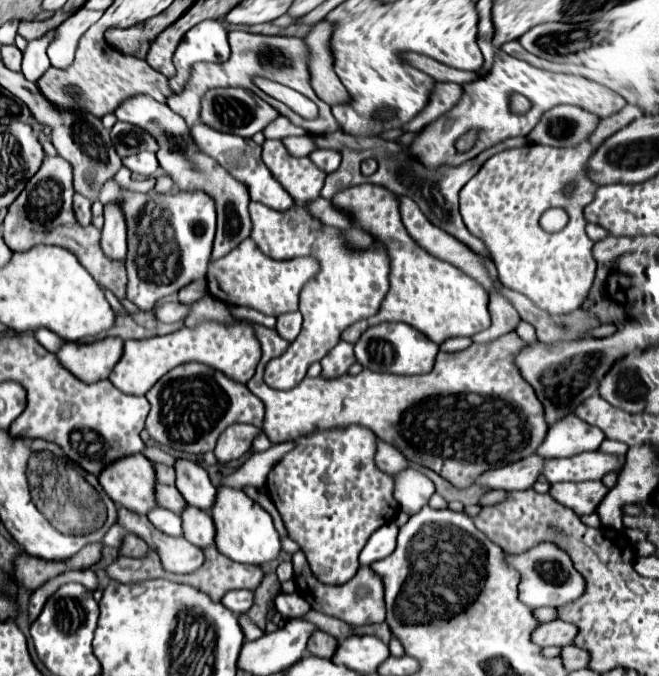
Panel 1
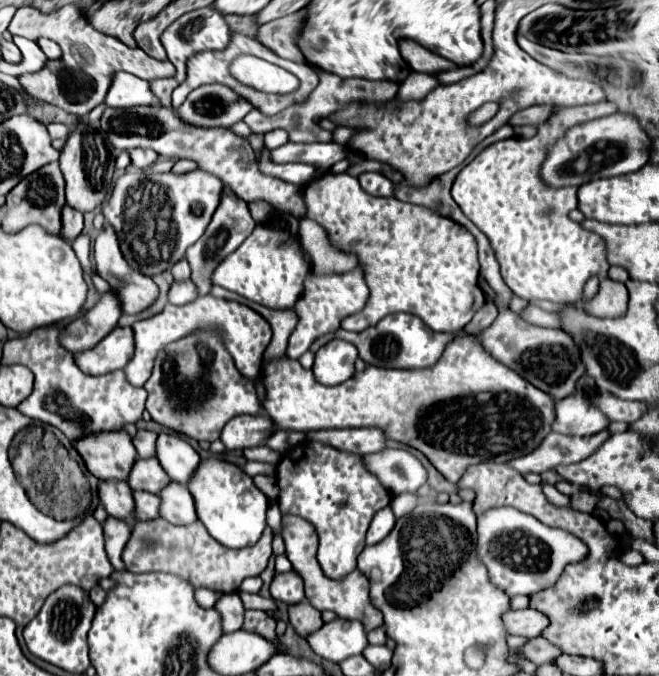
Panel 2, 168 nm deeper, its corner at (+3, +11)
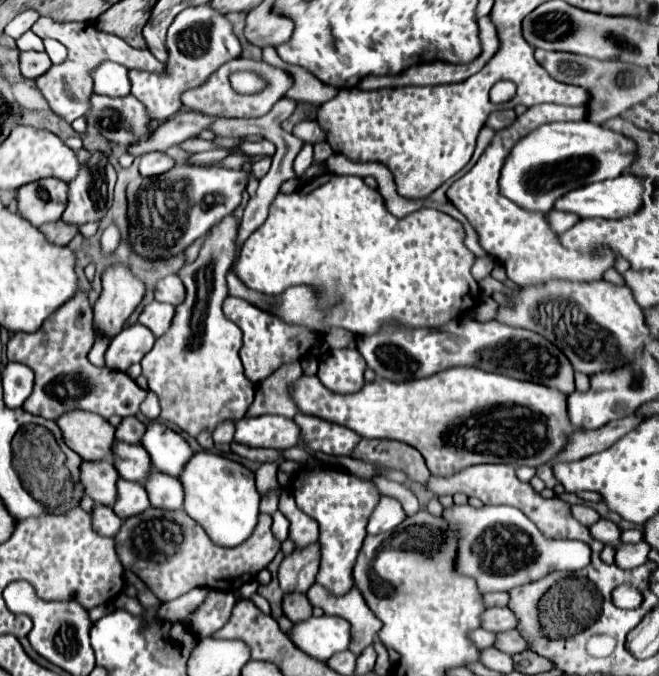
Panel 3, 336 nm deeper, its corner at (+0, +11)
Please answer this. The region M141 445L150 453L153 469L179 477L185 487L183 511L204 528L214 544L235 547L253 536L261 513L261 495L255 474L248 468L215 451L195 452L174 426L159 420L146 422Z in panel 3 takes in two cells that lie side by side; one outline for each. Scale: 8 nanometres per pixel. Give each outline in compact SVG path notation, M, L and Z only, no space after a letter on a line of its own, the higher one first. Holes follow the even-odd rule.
M159 420L146 422L146 433L141 445L150 453L153 469L180 477L195 451L181 433Z
M197 451L179 479L185 487L183 511L204 528L214 544L235 547L253 536L261 513L261 495L255 474L248 468L215 451Z

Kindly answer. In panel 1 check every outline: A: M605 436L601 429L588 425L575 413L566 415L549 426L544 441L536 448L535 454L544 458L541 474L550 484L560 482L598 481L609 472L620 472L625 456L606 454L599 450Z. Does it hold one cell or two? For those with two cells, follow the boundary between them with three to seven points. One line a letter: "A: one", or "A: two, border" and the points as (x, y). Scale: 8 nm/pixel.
A: two, border (598, 450), (586, 450), (568, 457), (553, 457), (544, 460)

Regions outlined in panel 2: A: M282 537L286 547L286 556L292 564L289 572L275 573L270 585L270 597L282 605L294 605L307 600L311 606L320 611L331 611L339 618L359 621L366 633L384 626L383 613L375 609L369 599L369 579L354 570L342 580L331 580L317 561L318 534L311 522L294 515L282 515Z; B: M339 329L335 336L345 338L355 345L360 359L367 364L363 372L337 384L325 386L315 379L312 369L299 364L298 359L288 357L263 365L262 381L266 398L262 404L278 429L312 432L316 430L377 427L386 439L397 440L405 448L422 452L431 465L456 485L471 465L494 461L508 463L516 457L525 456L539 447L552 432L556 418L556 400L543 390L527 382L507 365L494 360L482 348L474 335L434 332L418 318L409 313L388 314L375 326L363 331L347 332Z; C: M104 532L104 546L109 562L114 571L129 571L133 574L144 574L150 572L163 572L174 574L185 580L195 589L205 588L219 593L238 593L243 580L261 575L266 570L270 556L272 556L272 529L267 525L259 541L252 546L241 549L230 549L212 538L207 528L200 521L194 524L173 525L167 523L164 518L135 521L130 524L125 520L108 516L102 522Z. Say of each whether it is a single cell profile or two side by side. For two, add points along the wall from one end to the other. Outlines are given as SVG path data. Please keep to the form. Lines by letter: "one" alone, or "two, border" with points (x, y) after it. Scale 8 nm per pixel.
A: two, border (292, 570), (303, 580), (305, 598)
B: two, border (467, 334), (449, 342), (438, 360), (426, 367), (405, 369), (367, 365)
C: two, border (132, 524), (130, 534), (121, 552), (121, 558), (126, 570)

